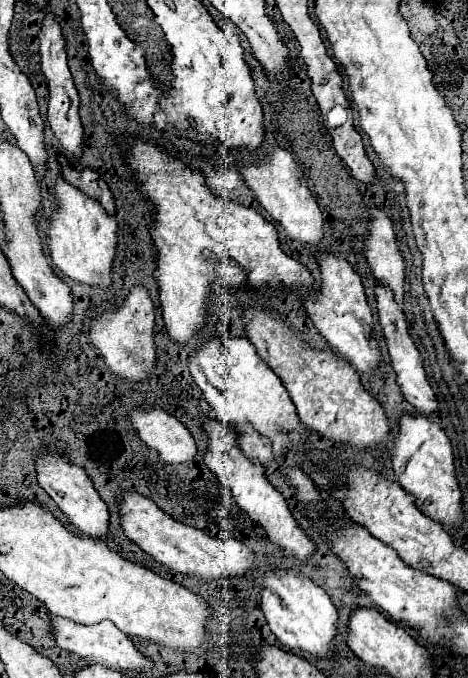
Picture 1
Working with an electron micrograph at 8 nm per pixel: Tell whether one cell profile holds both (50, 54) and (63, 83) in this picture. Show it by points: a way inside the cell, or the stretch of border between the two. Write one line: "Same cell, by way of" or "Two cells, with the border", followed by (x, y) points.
Same cell, by way of (56, 68)

